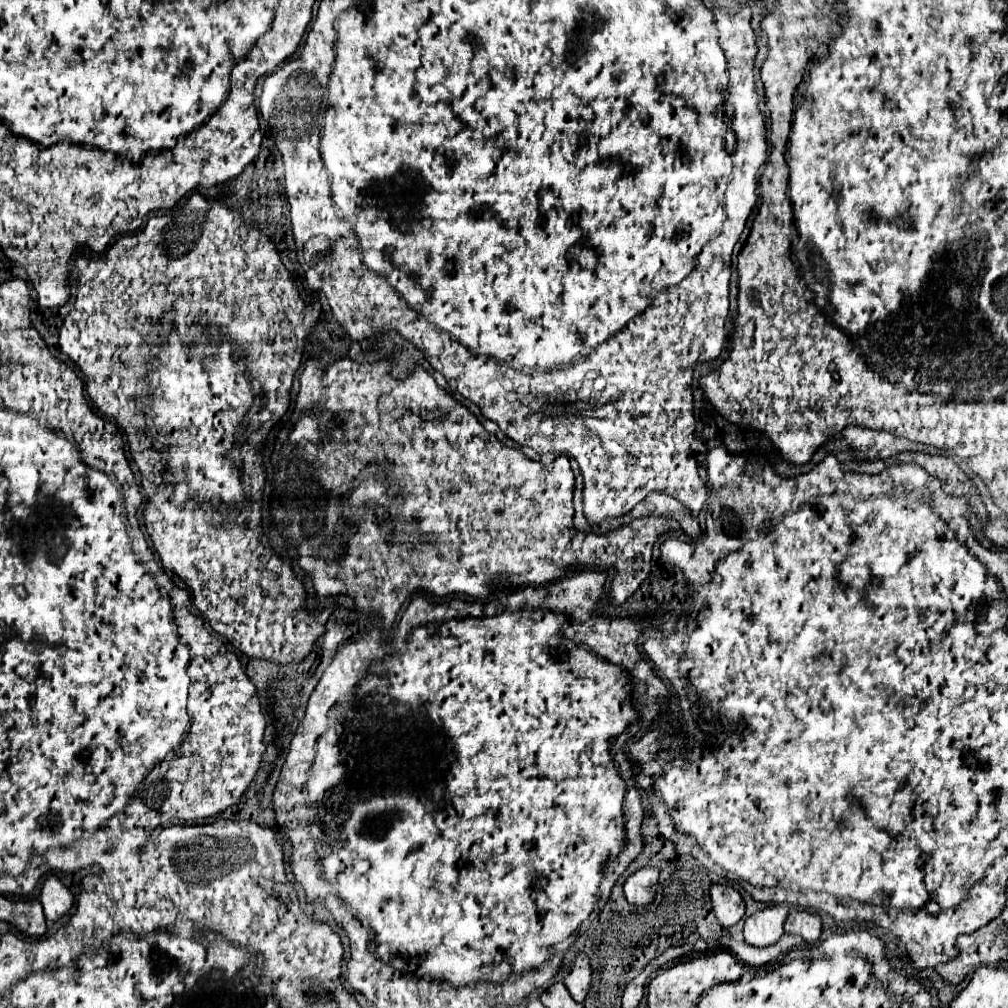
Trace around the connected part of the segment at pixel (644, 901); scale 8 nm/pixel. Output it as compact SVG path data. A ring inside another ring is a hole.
M642 867L636 873L632 873L624 883L624 895L626 895L628 903L638 905L638 907L648 905L656 895L656 891L654 891L656 883L658 883L656 867Z

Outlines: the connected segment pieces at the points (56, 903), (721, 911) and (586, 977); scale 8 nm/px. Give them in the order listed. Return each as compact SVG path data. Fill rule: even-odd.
M50 875L40 891L40 903L44 907L44 915L48 921L58 921L66 915L74 905L74 895L66 889L56 875Z
M712 885L710 901L714 915L724 927L732 927L744 917L744 901L740 893L730 885Z
M578 953L572 961L572 969L570 973L566 975L564 979L564 985L568 987L570 995L582 1003L586 993L588 993L588 987L590 987L590 981L592 981L592 971L590 971L590 963L588 963L588 957L584 953Z

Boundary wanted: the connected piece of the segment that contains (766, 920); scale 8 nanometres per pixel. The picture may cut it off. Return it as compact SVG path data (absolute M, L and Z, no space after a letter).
M774 905L752 913L744 921L744 939L754 947L770 947L784 935L784 921L788 917L788 907Z

